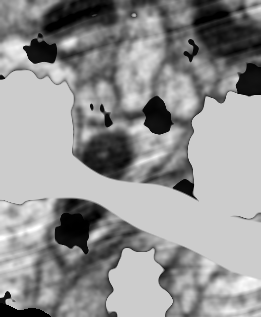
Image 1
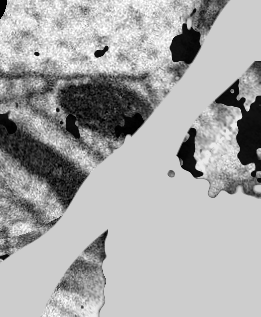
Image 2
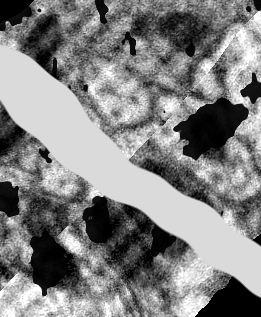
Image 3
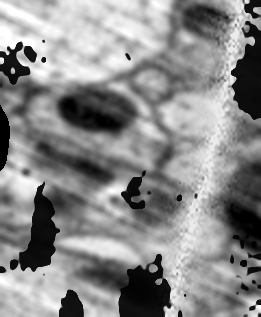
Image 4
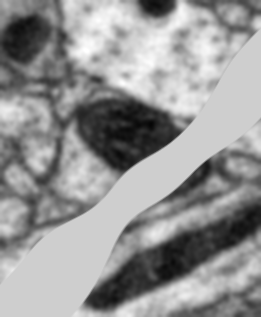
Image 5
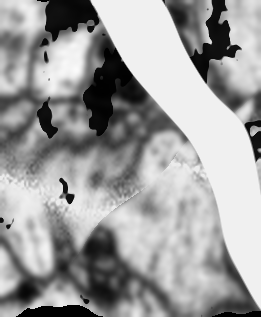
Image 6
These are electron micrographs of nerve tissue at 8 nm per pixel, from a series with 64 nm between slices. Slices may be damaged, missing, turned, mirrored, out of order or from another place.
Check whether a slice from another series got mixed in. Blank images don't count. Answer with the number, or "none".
6

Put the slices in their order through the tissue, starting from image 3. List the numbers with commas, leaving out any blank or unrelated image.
3, 4, 1, 2, 5

